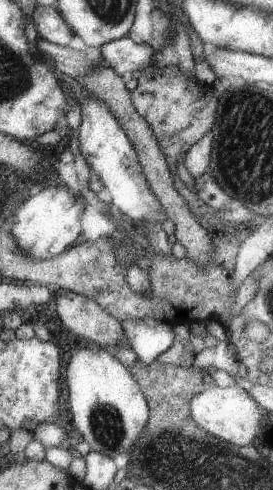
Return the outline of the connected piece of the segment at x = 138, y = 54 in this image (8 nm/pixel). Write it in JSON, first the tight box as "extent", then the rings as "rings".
{"extent":[97,36,157,75],"rings":[[[125,36],[99,47],[97,50],[101,53],[105,65],[119,75],[143,72],[145,67],[152,67],[151,57],[157,53],[157,50],[151,49],[151,45],[135,44]]]}

